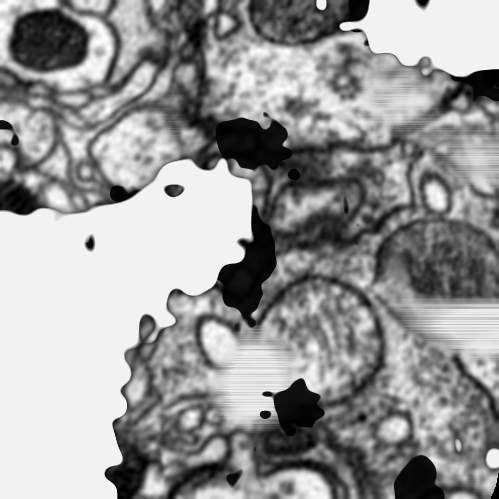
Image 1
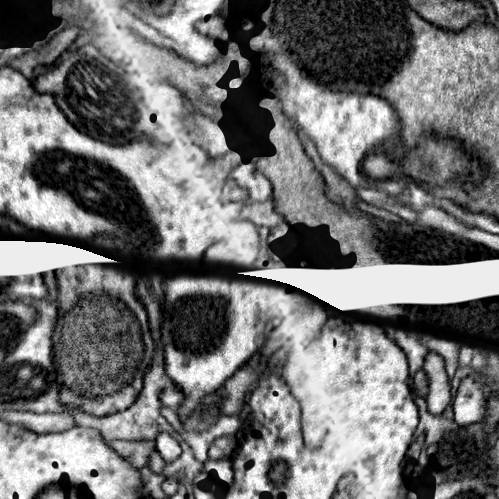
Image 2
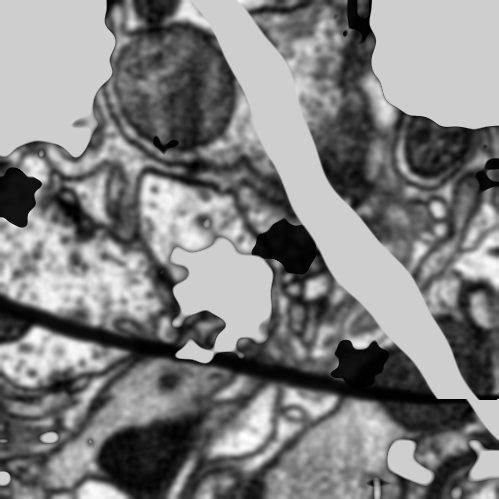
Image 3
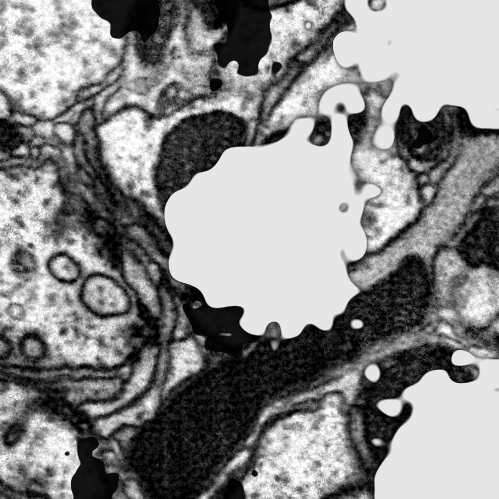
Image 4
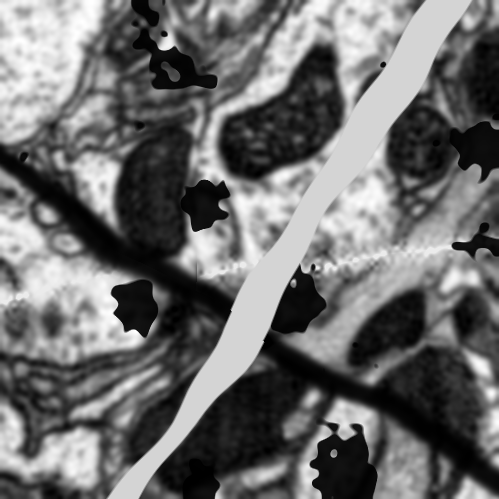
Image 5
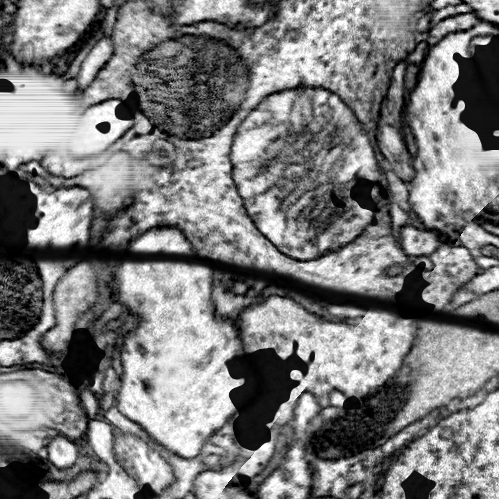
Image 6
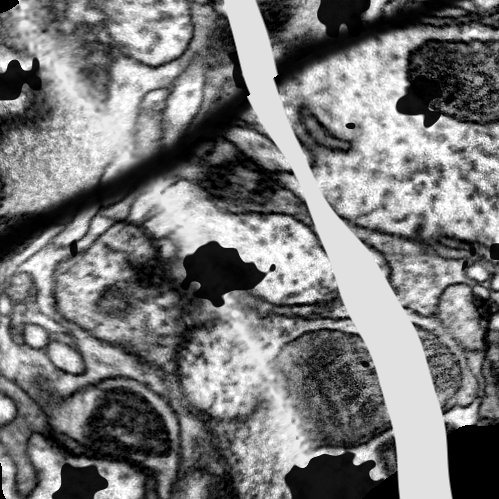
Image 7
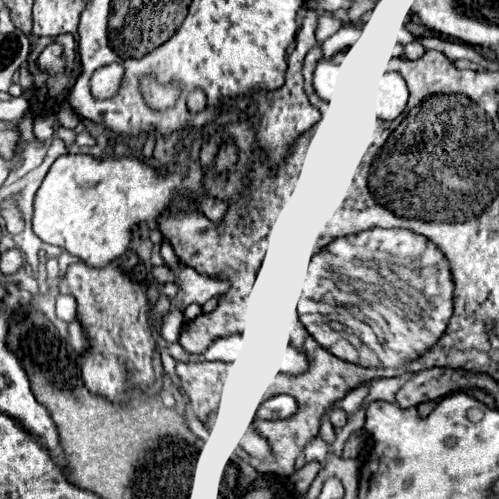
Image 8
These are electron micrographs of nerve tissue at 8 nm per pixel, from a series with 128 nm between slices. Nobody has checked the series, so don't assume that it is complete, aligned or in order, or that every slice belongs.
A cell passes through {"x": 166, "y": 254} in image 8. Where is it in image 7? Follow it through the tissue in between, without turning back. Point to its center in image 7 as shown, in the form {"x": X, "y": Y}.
{"x": 142, "y": 204}

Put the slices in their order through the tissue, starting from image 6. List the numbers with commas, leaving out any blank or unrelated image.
6, 8, 1, 7, 3, 2, 5, 4

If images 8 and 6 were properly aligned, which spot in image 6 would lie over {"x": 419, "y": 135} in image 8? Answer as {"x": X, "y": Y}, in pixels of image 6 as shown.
{"x": 159, "y": 100}

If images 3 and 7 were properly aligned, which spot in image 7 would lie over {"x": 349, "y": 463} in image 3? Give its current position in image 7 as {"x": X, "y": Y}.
{"x": 65, "y": 128}

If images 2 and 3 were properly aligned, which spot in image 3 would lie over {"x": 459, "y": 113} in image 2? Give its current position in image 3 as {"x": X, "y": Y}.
{"x": 337, "y": 466}

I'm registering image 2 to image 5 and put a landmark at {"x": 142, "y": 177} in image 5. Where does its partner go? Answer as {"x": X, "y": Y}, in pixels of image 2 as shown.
{"x": 193, "y": 343}

